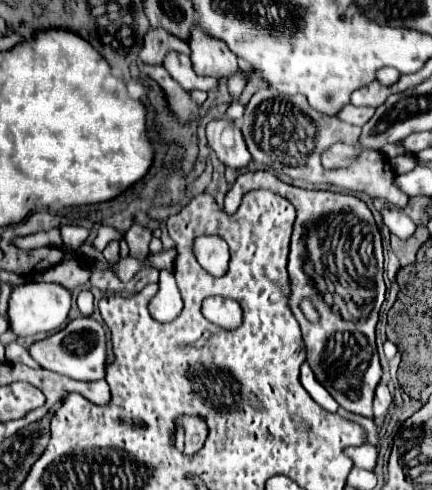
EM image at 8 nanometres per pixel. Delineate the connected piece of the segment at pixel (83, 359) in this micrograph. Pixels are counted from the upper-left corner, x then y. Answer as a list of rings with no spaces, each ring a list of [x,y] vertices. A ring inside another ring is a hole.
[[[79,316],[71,320],[63,330],[51,334],[45,340],[35,342],[29,348],[33,360],[47,370],[53,370],[57,374],[69,376],[73,380],[85,380],[85,382],[97,382],[105,378],[105,362],[107,362],[107,338],[105,330],[99,322],[87,316]]]

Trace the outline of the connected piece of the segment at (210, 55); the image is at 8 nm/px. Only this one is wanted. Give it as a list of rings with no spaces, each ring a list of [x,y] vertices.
[[[197,24],[193,26],[193,36],[189,40],[191,46],[191,62],[193,70],[199,76],[217,76],[217,78],[231,78],[237,72],[237,58],[221,44],[221,40],[213,40],[205,36]]]

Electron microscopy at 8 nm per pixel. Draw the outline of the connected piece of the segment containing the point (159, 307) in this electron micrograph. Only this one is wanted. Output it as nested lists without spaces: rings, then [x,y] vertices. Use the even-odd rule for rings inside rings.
[[[161,270],[159,292],[149,303],[151,316],[159,322],[174,320],[181,313],[183,301],[173,278],[173,270]]]

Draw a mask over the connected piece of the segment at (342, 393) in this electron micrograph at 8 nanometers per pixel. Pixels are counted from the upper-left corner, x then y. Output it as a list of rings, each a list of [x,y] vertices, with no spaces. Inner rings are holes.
[[[247,172],[241,174],[237,178],[237,182],[233,184],[233,188],[227,192],[225,196],[225,212],[227,214],[235,214],[241,198],[245,196],[245,192],[251,192],[255,188],[263,188],[263,190],[271,190],[275,194],[281,194],[283,198],[287,198],[295,210],[297,210],[297,218],[293,222],[293,236],[291,236],[291,252],[289,252],[289,278],[291,278],[291,298],[289,298],[289,306],[297,318],[297,322],[301,324],[303,330],[303,340],[305,340],[305,348],[307,348],[307,364],[311,366],[315,378],[327,388],[327,392],[337,400],[339,406],[343,406],[349,412],[355,414],[367,414],[367,418],[373,418],[373,410],[371,410],[371,402],[373,402],[373,394],[375,394],[375,386],[381,380],[381,364],[379,364],[379,354],[377,354],[377,346],[375,346],[375,326],[379,320],[379,310],[381,304],[385,300],[385,282],[383,282],[383,248],[381,248],[381,234],[379,228],[373,220],[373,214],[369,212],[369,208],[365,206],[365,202],[361,202],[355,196],[349,194],[335,194],[335,192],[323,192],[323,190],[303,190],[303,188],[295,188],[289,186],[281,180],[277,180],[271,172]],[[329,214],[343,214],[343,218],[351,216],[355,220],[355,224],[359,222],[359,230],[361,230],[361,222],[365,220],[365,234],[361,234],[363,238],[357,240],[357,228],[351,228],[351,238],[357,242],[357,250],[355,250],[355,264],[351,262],[349,252],[347,254],[347,262],[339,264],[331,262],[327,264],[327,272],[329,274],[321,274],[321,270],[313,270],[313,264],[309,264],[309,250],[307,250],[307,234],[309,234],[309,224],[315,224],[317,220],[325,220],[325,216]],[[309,298],[315,306],[315,310],[319,312],[319,322],[309,322],[305,318],[305,314],[301,312],[299,304],[301,300]]]

